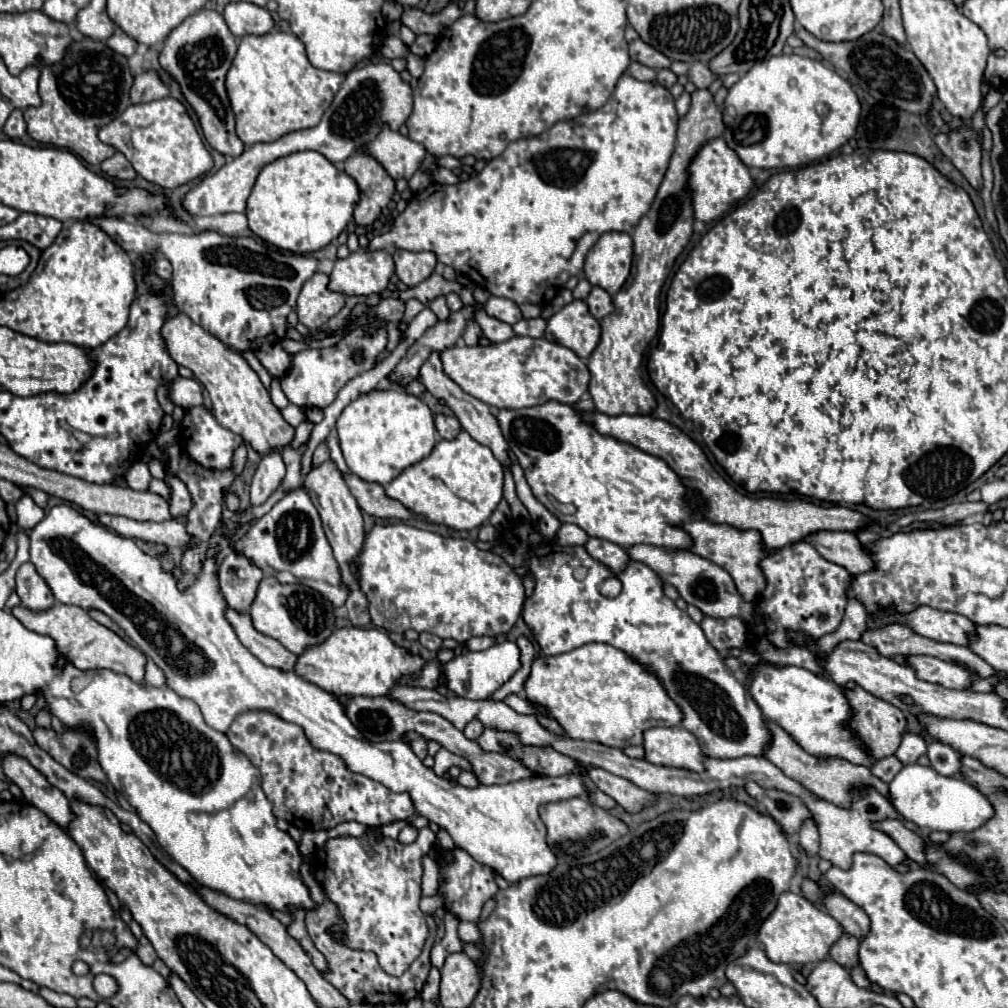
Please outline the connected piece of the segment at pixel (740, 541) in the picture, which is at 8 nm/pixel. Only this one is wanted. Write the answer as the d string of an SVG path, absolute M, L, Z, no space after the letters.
M689 520L689 522L683 522L681 528L691 538L691 546L687 550L709 560L709 562L713 562L713 564L717 564L719 568L727 570L745 602L753 602L763 592L765 578L759 570L759 560L763 556L767 556L767 552L763 550L761 538L759 538L759 534L755 534L755 530L739 532L731 526L719 526L719 524L707 522L707 520Z

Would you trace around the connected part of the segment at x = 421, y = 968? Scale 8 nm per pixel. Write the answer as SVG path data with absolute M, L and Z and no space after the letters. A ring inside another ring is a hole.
M325 902L325 904L319 904L315 908L311 908L305 916L305 926L307 926L307 932L315 944L315 948L325 956L327 960L327 970L321 972L321 976L333 984L349 1002L367 1002L367 1004L407 1004L409 1000L417 998L423 990L423 984L429 976L429 970L431 970L431 960L429 960L429 952L431 952L431 946L435 944L435 922L433 922L433 916L427 916L427 926L429 926L429 936L425 940L425 946L423 946L423 952L421 956L399 976L389 976L377 962L375 954L371 952L363 952L363 950L351 950L351 948L345 948L341 946L337 940L333 940L327 930L331 926L337 926L339 924L339 916L337 916L337 910L335 910L335 904L333 902Z

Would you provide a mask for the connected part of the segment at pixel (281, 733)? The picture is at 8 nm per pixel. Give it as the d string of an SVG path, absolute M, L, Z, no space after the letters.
M267 710L241 712L233 720L233 724L225 732L225 736L229 738L235 752L245 754L251 760L251 764L255 768L259 768L261 788L263 788L267 800L273 804L275 818L283 818L289 824L297 826L299 830L329 830L329 828L333 828L341 822L349 822L349 820L355 820L369 828L377 828L377 826L391 824L395 820L407 820L413 814L411 796L407 792L399 792L399 794L391 792L381 782L375 782L363 774L351 772L339 756L313 748L313 744L305 736L305 730L299 724L287 722L273 712L267 712Z

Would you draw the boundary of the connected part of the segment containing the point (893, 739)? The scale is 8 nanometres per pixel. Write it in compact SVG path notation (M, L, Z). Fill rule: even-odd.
M859 686L855 690L847 690L847 698L849 698L851 706L855 708L855 716L851 720L851 726L853 726L855 734L859 734L863 744L869 748L871 758L881 760L885 756L893 756L897 746L901 744L903 732L907 728L905 714L899 708L891 706L889 702L883 702L881 698L875 698L873 694L867 694L867 690L863 690Z

